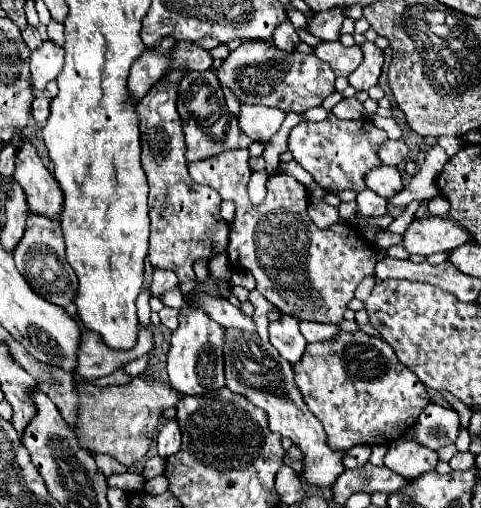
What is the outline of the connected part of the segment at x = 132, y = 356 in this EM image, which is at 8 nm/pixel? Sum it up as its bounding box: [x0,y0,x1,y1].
[77,326,153,378]

